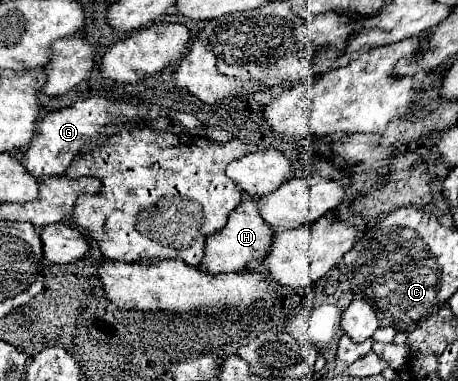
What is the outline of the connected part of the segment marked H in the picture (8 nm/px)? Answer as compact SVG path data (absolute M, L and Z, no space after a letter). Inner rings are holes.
M247 194L247 198L243 198L241 204L229 214L229 222L225 224L225 228L217 232L211 238L211 242L205 244L205 258L199 268L211 274L241 272L247 268L249 262L265 256L271 244L273 244L273 228L265 226L265 220L257 214L257 198Z

